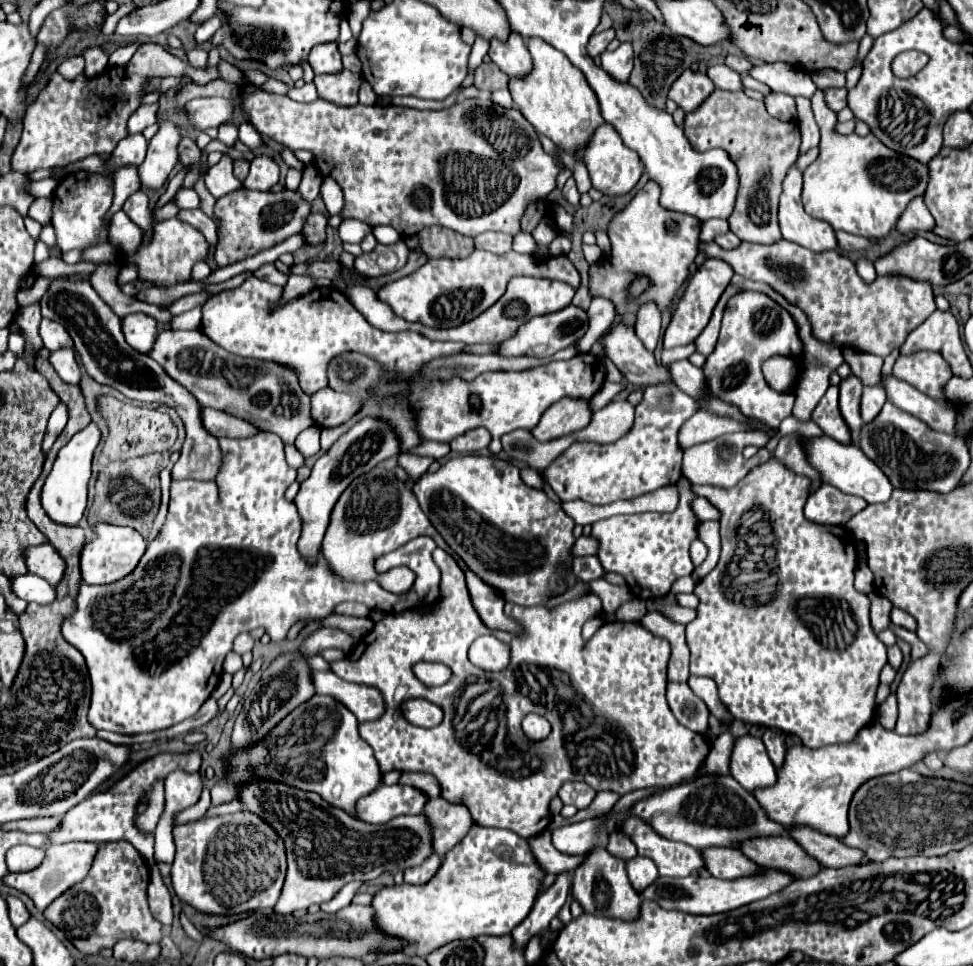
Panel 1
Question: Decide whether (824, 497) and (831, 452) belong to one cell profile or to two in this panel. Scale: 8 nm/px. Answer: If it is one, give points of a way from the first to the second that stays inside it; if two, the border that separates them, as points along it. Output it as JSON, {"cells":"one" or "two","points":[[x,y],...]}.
{"cells":"two","points":[[823,482],[837,487],[842,493],[862,498],[869,504]]}

